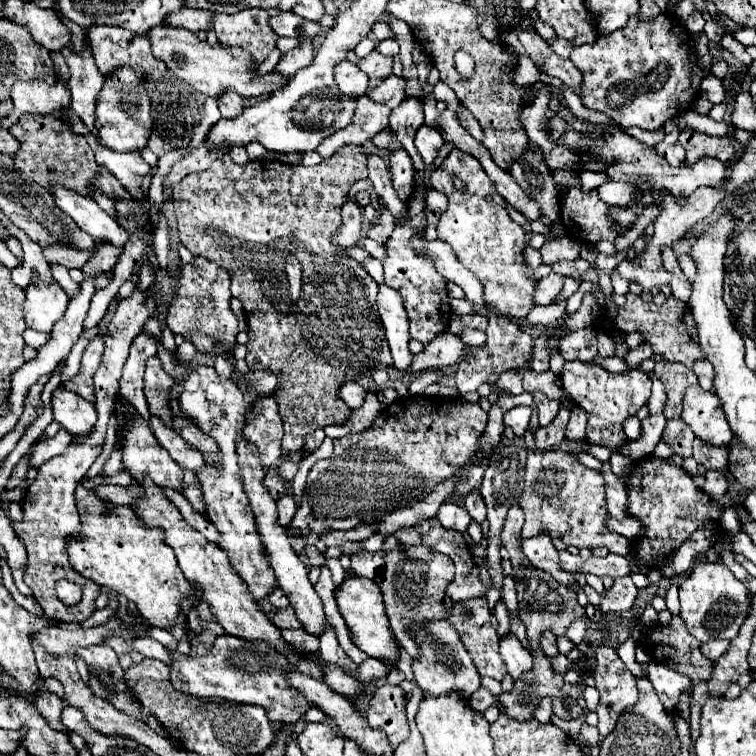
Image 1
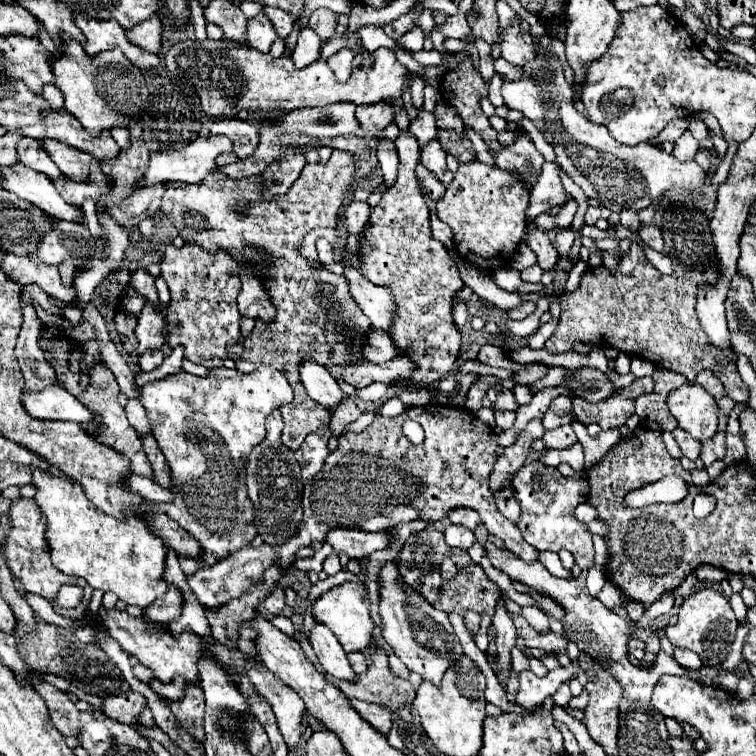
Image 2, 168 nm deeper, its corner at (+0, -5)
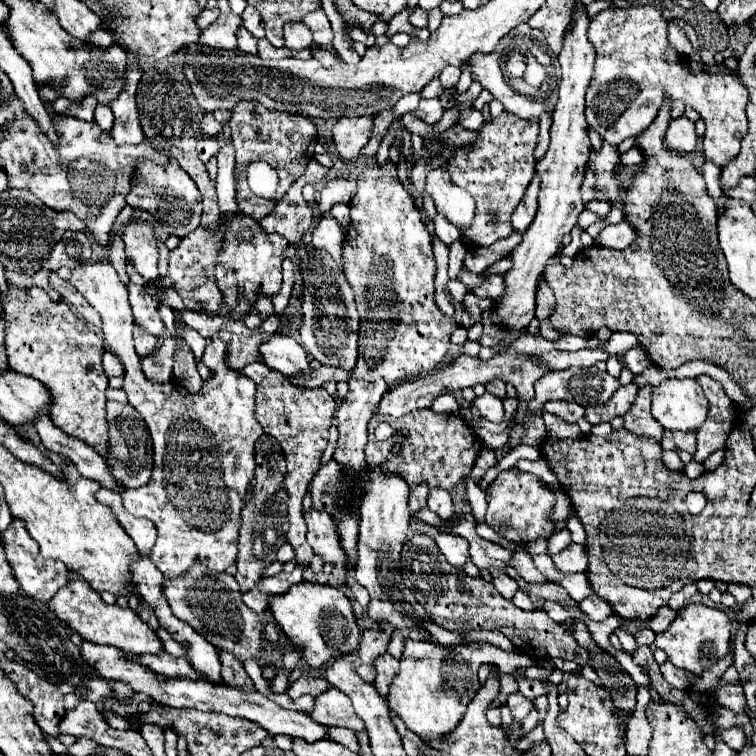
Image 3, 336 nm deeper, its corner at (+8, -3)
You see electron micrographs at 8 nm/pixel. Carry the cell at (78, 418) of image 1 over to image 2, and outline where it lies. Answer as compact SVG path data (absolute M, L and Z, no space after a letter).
M61 385L45 387L39 393L27 393L23 395L23 405L31 417L37 419L51 419L51 421L75 421L79 425L89 423L91 411L85 409L85 405L67 393Z

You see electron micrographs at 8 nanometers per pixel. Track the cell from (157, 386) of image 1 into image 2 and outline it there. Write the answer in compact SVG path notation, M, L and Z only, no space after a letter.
M161 351L143 353L143 357L139 359L139 367L141 367L141 371L145 371L145 373L157 369L161 363L163 363L163 353L161 353Z

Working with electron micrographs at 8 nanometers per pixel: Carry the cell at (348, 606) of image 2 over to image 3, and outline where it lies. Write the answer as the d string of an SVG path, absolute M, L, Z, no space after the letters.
M311 581L295 583L289 591L271 595L267 609L279 623L283 635L295 649L301 649L309 667L319 669L329 659L337 659L351 653L359 645L359 629L355 623L351 601L331 585L319 585Z

